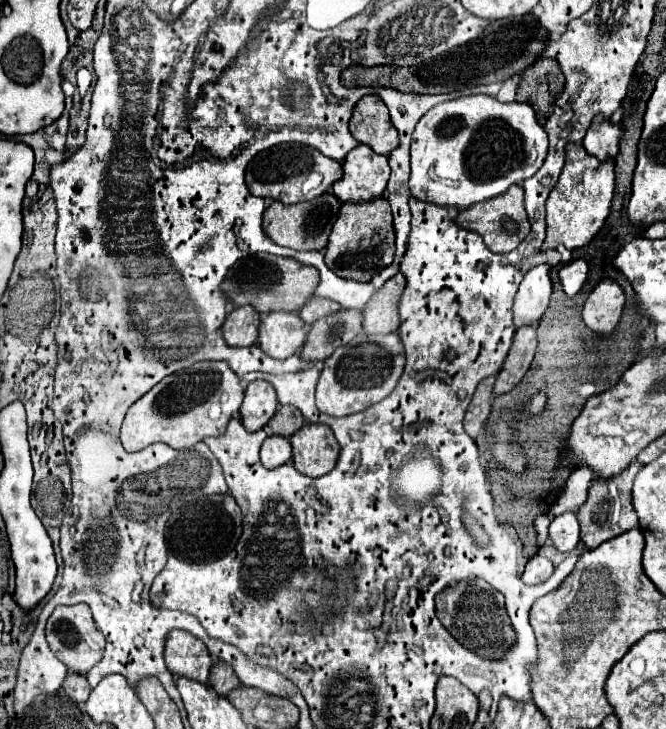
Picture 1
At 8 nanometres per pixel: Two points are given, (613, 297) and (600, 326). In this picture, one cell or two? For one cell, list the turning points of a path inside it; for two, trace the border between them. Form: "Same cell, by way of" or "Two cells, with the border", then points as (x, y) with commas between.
Same cell, by way of (609, 312)

